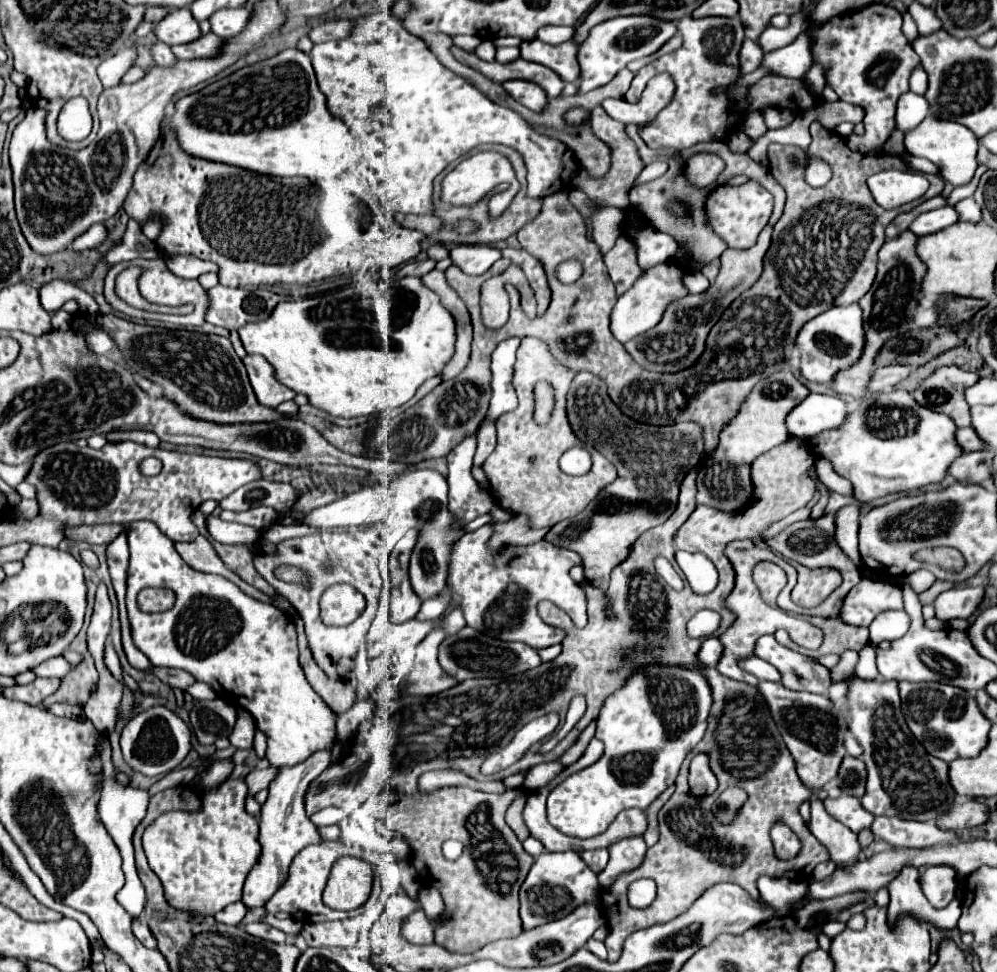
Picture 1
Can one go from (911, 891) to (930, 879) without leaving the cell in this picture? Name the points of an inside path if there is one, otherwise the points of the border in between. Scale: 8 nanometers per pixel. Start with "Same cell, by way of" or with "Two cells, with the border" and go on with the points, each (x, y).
Two cells, with the border (920, 870), (918, 880), (921, 884), (921, 889), (923, 890), (925, 897), (928, 899), (928, 902), (934, 908), (945, 910), (946, 906), (955, 898)

